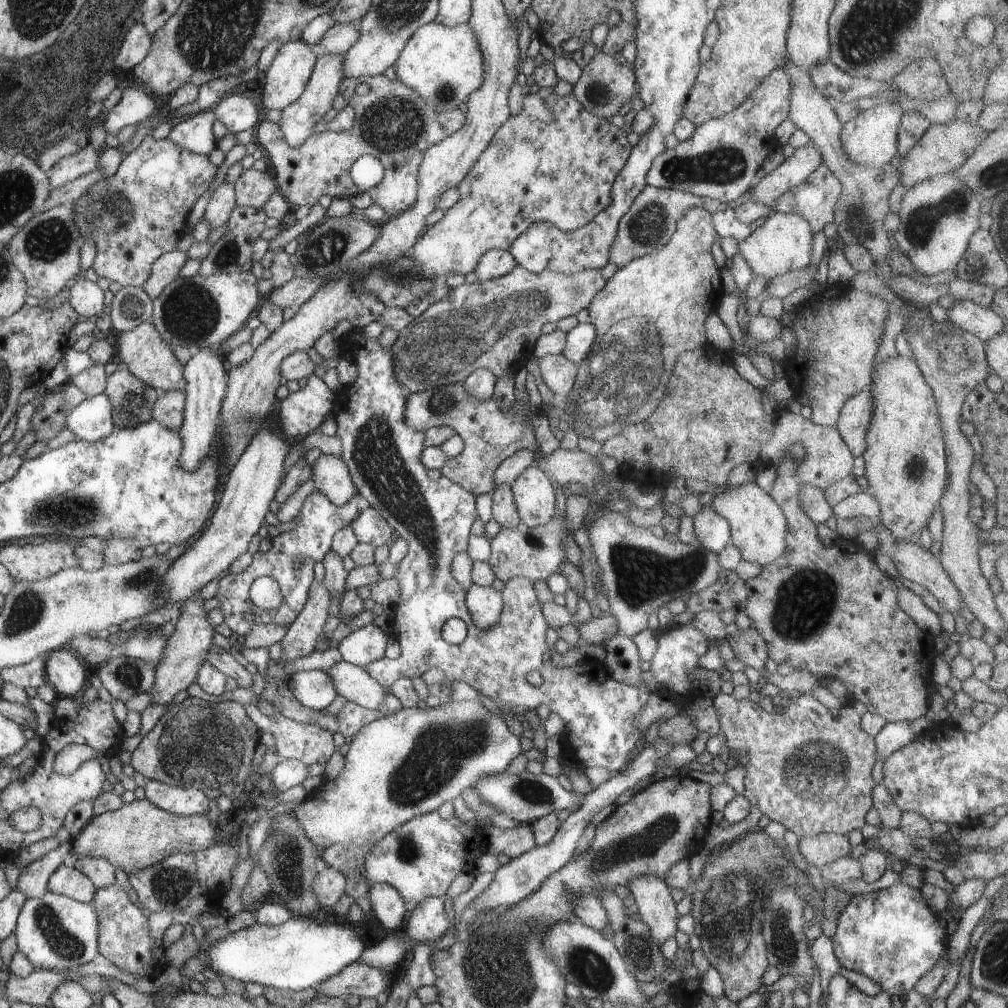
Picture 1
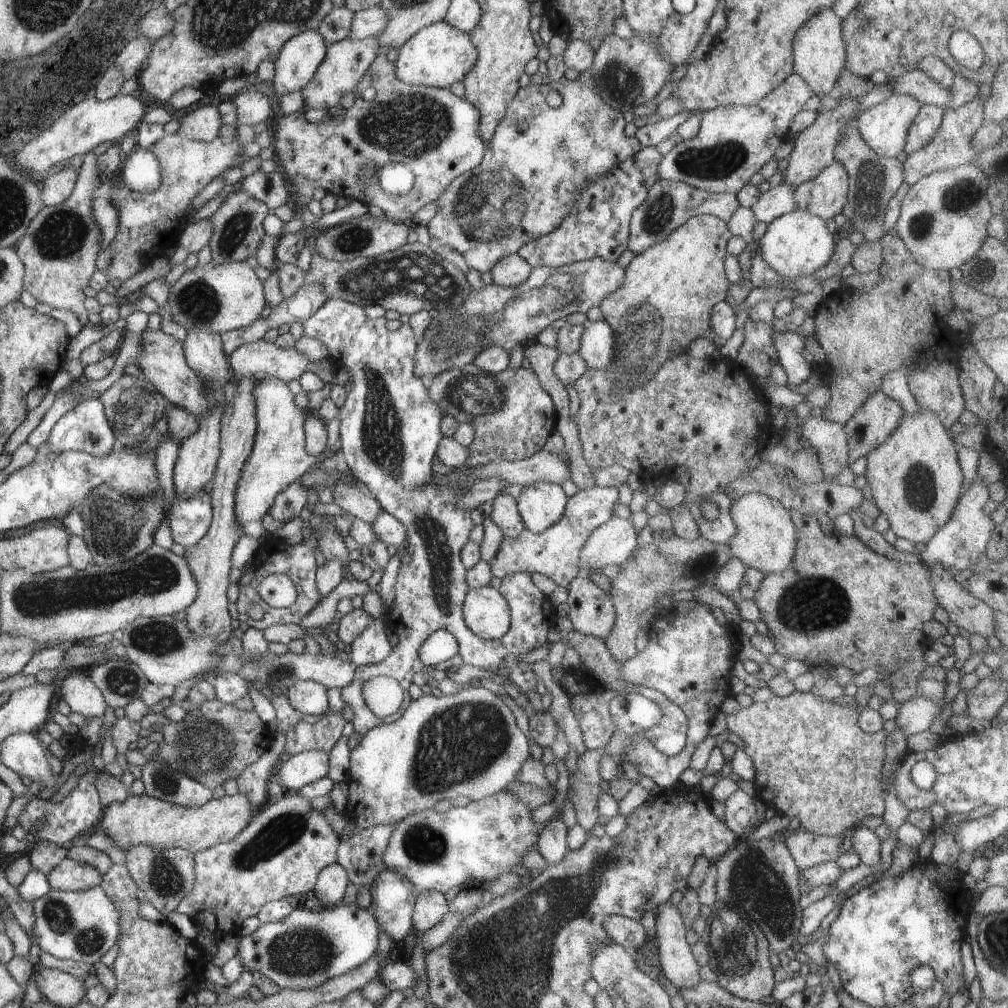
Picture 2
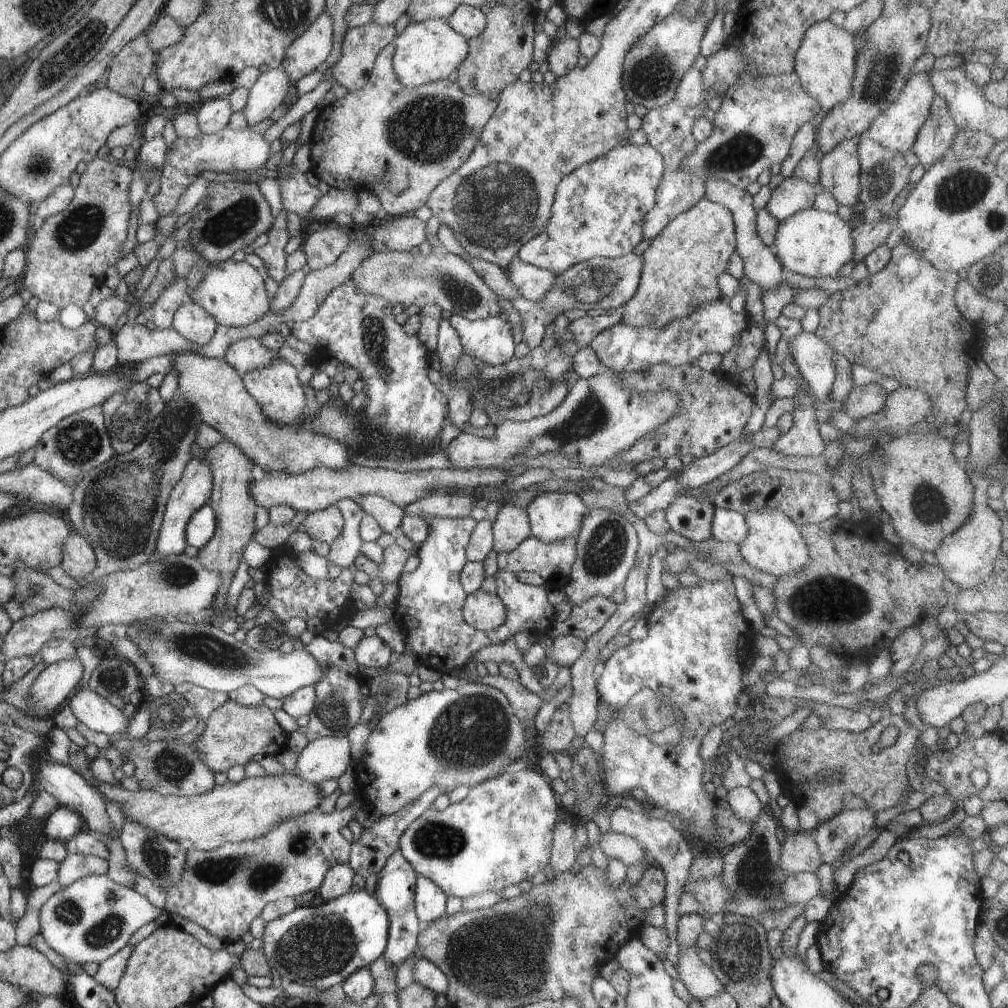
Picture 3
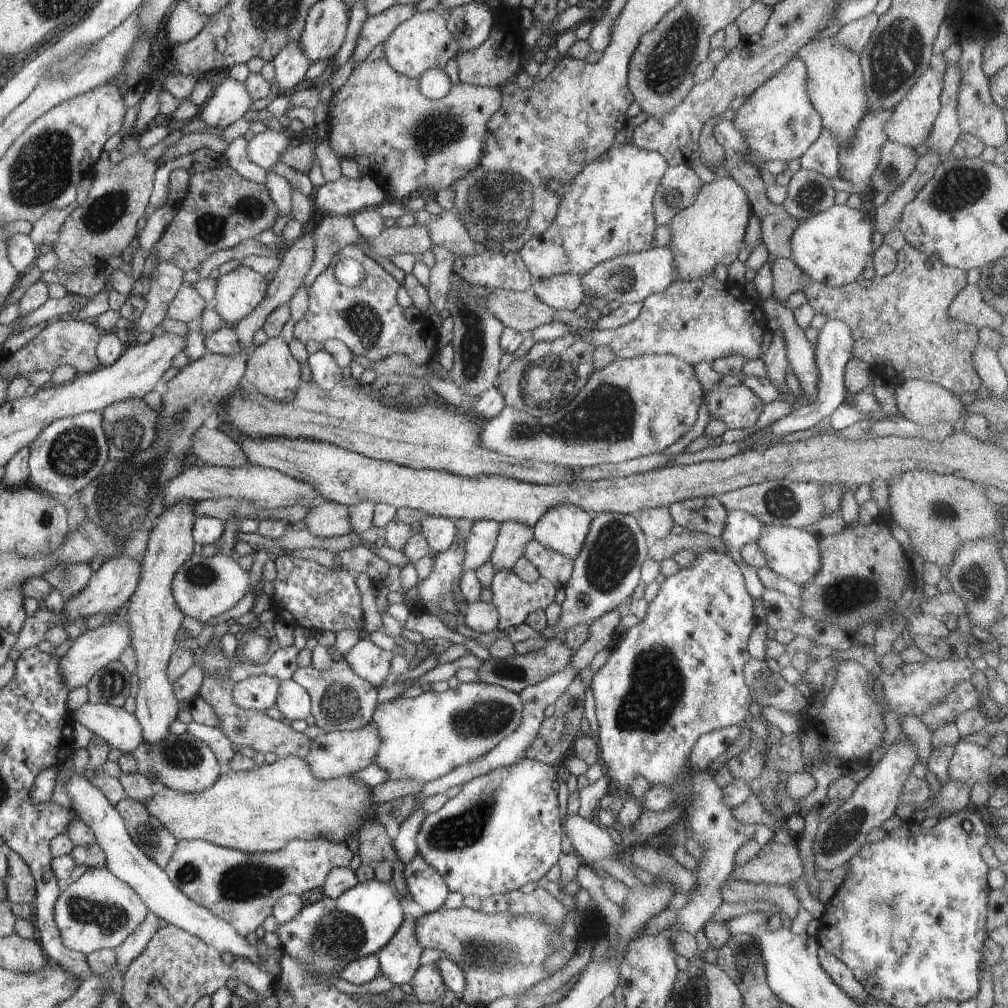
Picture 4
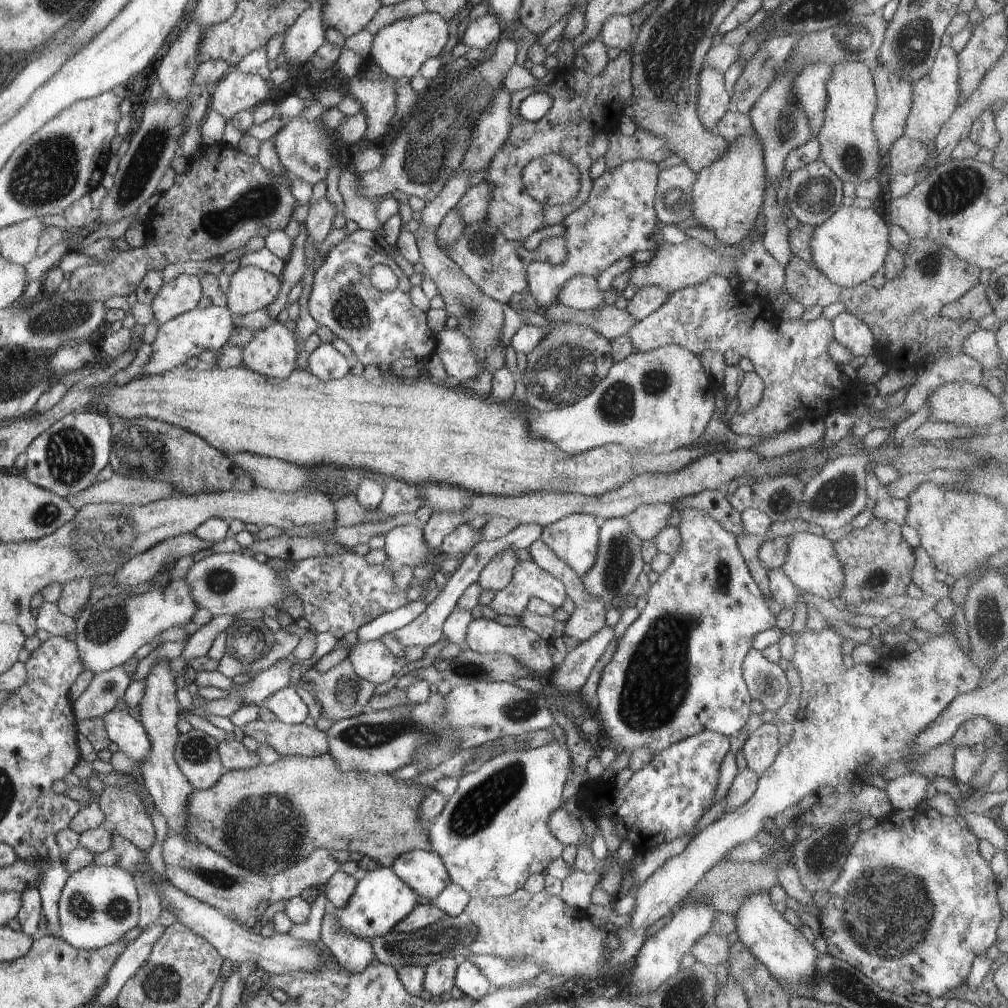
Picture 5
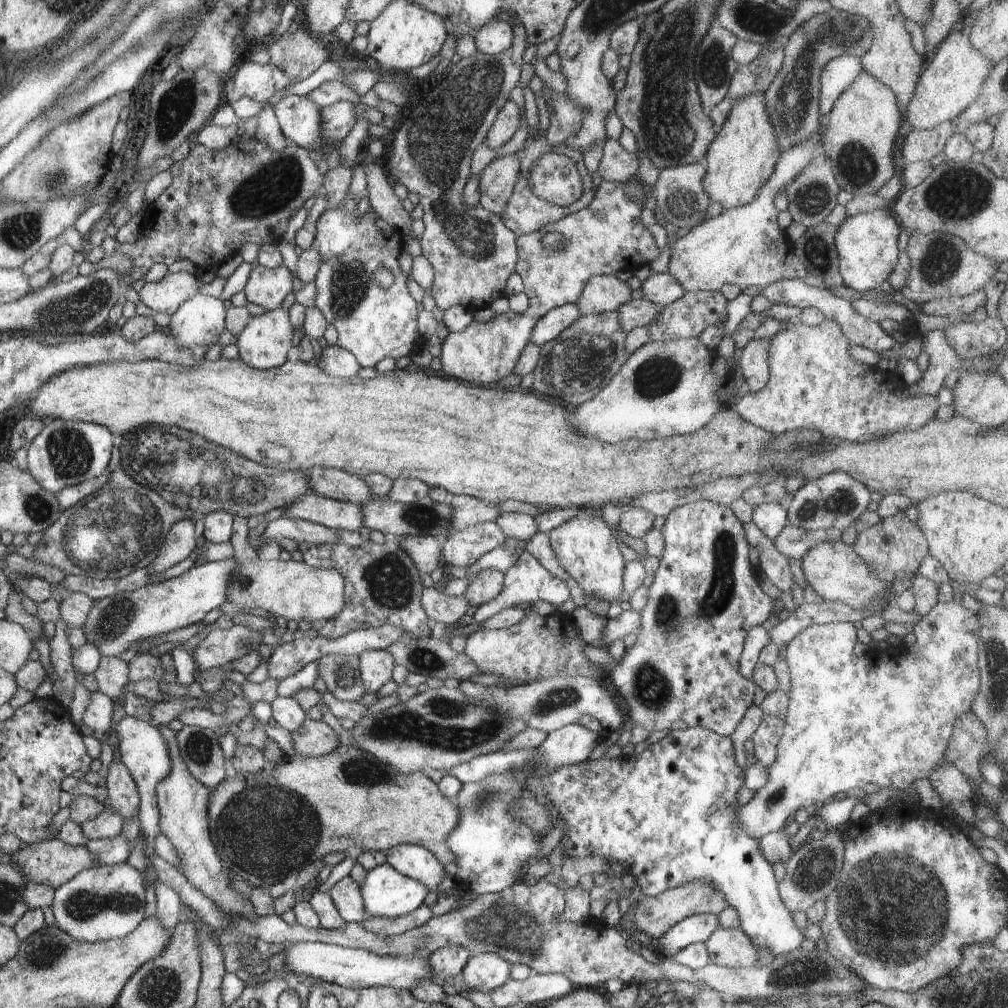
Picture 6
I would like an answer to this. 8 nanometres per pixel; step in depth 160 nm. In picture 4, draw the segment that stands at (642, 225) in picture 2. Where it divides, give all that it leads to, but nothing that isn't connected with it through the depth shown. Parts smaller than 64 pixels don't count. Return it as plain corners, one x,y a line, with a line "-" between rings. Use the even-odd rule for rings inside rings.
689,165
669,166
653,200
656,224
669,225
673,216
696,202
703,186

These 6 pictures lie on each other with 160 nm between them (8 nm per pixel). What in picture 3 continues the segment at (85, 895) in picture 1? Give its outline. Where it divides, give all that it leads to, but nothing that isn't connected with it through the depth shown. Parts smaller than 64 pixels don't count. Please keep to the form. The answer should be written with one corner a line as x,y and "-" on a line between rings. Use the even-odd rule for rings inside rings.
69,854
69,856
60,863
58,870
58,882
66,887
80,878
96,874
107,874
109,870
109,861
93,855

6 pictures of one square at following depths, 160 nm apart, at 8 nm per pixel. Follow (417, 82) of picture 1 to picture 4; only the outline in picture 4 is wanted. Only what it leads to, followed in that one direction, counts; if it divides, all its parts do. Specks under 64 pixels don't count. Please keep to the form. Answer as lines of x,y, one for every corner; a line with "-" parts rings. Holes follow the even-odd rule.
438,9
414,13
394,29
384,44
390,66
398,74
417,81
427,70
444,69
461,48
448,30
445,14

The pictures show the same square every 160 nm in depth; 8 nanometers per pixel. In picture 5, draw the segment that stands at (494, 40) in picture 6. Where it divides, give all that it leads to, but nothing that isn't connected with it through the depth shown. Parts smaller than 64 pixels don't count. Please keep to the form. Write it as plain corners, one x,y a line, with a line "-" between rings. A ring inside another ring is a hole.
494,15
477,16
468,21
459,42
469,48
485,50
493,40
498,38
499,34
503,33

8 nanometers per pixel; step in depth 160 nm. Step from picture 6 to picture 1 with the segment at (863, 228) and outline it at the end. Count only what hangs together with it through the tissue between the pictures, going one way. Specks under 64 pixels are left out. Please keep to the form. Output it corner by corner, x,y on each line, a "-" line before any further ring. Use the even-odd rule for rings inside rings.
774,210
761,226
753,229
748,238
738,243
738,252
746,260
754,276
758,275
769,280
808,267
813,236
810,223
805,218

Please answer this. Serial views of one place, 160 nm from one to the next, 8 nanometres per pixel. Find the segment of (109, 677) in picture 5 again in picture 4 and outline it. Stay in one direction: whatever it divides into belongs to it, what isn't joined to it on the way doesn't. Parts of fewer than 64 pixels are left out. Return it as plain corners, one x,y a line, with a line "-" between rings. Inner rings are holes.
120,661
109,662
105,667
98,669
89,681
89,701
124,707
130,697
131,675

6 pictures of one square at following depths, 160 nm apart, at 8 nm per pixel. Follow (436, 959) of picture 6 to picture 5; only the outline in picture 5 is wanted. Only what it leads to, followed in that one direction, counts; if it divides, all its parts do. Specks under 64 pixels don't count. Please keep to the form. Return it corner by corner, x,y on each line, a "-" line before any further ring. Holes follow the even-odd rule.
455,957
439,958
424,967
423,989
434,996
450,992
455,986
459,962

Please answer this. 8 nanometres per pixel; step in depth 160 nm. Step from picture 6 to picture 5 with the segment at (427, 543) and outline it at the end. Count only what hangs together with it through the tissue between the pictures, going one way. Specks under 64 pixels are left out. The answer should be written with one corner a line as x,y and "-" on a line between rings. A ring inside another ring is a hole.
416,523
400,525
385,534
385,551
391,558
394,570
401,566
424,564
426,554
432,552
426,544
422,530

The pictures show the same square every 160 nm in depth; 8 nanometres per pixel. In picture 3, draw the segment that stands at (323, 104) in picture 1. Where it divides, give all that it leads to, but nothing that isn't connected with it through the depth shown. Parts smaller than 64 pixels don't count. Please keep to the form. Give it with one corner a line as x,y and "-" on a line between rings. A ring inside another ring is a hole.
368,22
364,26
354,26
347,30
346,37
344,38
344,44
342,44
342,56
336,66
332,68
326,68
324,72
324,79
332,80
335,86
344,86
348,91
350,90
362,90
370,79
371,71
376,61
378,52
382,51
382,48
394,43
397,38
396,24
386,24
386,26
380,26
380,24
374,24
374,22

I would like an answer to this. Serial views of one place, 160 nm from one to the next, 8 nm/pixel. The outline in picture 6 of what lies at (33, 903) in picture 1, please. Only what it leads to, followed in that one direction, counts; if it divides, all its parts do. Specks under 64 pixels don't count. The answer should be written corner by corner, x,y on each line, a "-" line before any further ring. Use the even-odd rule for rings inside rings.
127,862
114,865
94,866
90,870
82,870
69,882
62,884
54,894
52,911
56,927
70,934
72,938
83,942
105,942
119,937
127,936
137,930
145,921
146,890
144,878
141,873

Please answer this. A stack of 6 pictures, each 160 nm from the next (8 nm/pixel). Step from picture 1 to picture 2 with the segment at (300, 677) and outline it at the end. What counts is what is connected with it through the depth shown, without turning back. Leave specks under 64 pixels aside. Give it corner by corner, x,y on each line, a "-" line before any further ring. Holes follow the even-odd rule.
313,680
298,681
285,694
294,710
302,714
324,714
328,711
328,689

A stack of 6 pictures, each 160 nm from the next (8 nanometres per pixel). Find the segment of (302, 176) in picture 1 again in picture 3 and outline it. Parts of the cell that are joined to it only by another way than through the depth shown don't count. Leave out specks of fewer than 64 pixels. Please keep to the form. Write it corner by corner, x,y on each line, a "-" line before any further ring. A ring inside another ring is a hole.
394,43
378,52
370,79
362,90
350,90
344,98
328,104
320,110
317,124
311,136
311,171
319,180
324,180
336,190
369,191
376,195
382,209
393,217
405,217
426,205
430,194
450,174
462,166
476,147
482,126
490,120
498,108
498,100
486,94
466,94
457,82
449,79
428,82
421,86
404,86
393,68
-
386,164
400,164
408,168
410,186
404,194
396,196
382,184

